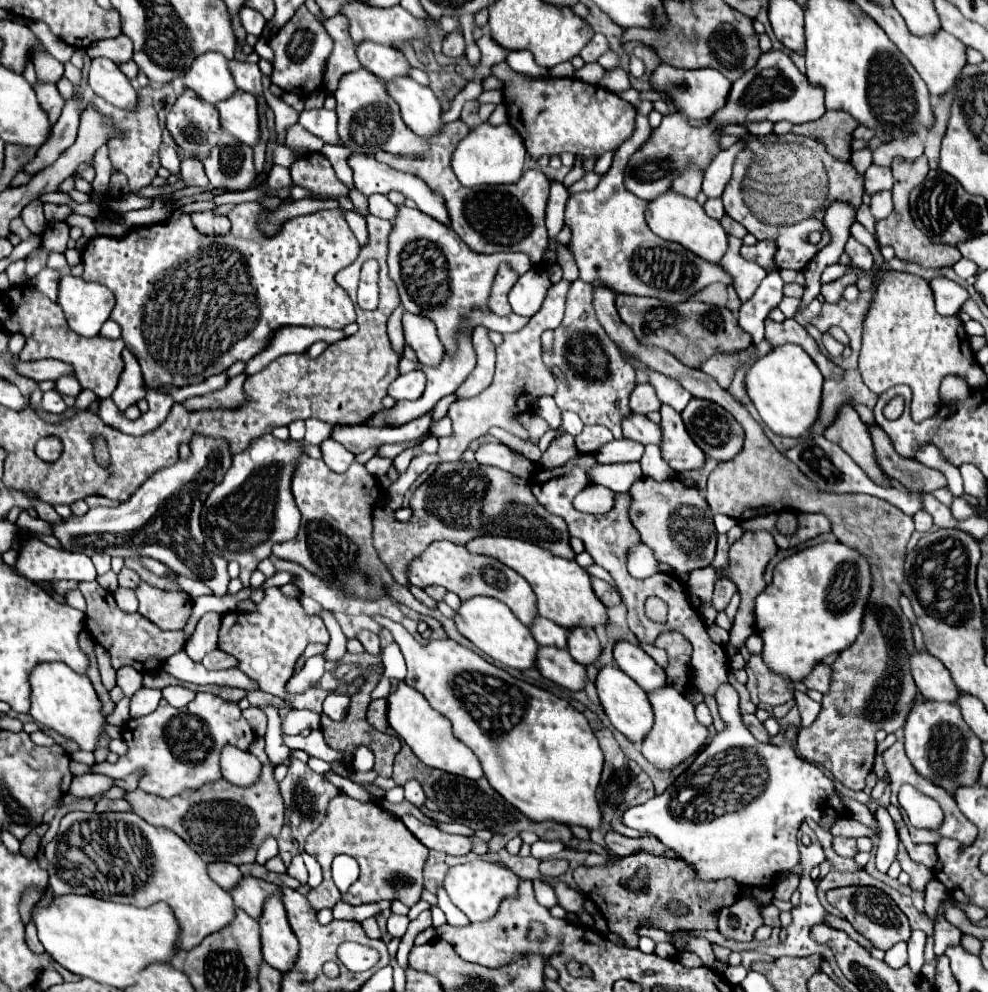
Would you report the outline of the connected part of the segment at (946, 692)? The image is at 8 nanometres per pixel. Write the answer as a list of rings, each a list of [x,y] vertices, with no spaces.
[[[914,653],[910,661],[916,687],[924,699],[946,703],[954,703],[958,699],[960,691],[954,681],[950,681],[950,671],[946,671],[936,657],[930,657],[930,653]]]

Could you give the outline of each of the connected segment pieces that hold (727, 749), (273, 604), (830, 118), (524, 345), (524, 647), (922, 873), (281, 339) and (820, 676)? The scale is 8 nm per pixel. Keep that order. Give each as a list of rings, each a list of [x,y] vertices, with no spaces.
[[[730,684],[720,687],[716,701],[726,729],[718,733],[710,745],[706,745],[688,771],[682,773],[662,795],[656,795],[648,803],[630,807],[622,815],[622,823],[636,831],[658,837],[664,845],[674,849],[680,859],[694,865],[698,879],[714,881],[732,877],[738,885],[770,887],[778,871],[790,871],[800,863],[800,851],[796,843],[800,823],[804,819],[814,819],[822,829],[830,831],[838,819],[848,815],[848,809],[840,799],[834,781],[826,777],[816,765],[796,757],[796,725],[788,725],[782,745],[758,743],[740,719],[740,697],[735,688]]]
[[[270,587],[270,589],[266,589],[266,597],[258,605],[256,611],[224,615],[218,647],[222,651],[234,655],[238,659],[238,669],[242,669],[254,681],[258,681],[262,691],[290,701],[294,709],[308,709],[308,711],[314,711],[314,713],[322,713],[322,701],[328,695],[343,693],[351,697],[364,684],[364,678],[358,676],[351,684],[342,685],[335,691],[312,685],[302,695],[286,695],[284,685],[292,677],[292,669],[296,665],[296,659],[304,653],[304,649],[310,643],[328,643],[328,639],[330,637],[328,637],[326,625],[324,625],[324,621],[320,617],[306,615],[306,611],[302,609],[298,599],[282,595],[278,587]]]
[[[828,111],[822,119],[794,125],[788,121],[780,121],[774,125],[776,135],[796,133],[802,137],[810,137],[816,141],[822,141],[828,149],[828,153],[840,161],[850,159],[850,141],[852,131],[858,127],[858,123],[844,111]]]
[[[562,279],[558,283],[554,283],[550,289],[548,289],[548,295],[542,303],[542,309],[528,321],[528,325],[518,331],[518,333],[510,333],[510,335],[504,335],[504,343],[500,347],[496,347],[496,353],[498,353],[498,359],[496,359],[496,375],[494,375],[494,381],[490,387],[486,387],[480,395],[476,397],[470,397],[470,399],[456,399],[448,413],[450,413],[450,419],[452,419],[452,425],[456,425],[458,429],[464,429],[466,427],[466,433],[460,433],[460,435],[466,435],[466,445],[480,437],[480,435],[486,435],[490,427],[498,425],[498,427],[504,427],[506,431],[518,435],[518,437],[526,437],[528,433],[522,429],[522,425],[516,421],[516,415],[532,409],[532,403],[540,397],[540,395],[554,395],[556,391],[556,383],[554,383],[554,377],[550,373],[550,369],[542,363],[542,351],[540,351],[540,335],[544,329],[556,329],[564,317],[564,301],[566,301],[566,293],[570,289],[570,281]]]
[[[474,597],[470,601],[462,601],[462,607],[456,611],[454,621],[456,621],[458,631],[466,639],[470,639],[488,657],[492,657],[512,669],[520,669],[520,671],[536,667],[538,643],[534,641],[530,629],[524,627],[522,621],[518,621],[514,617],[514,613],[510,613],[510,609],[506,605],[502,605],[498,599]]]
[[[900,843],[900,847],[898,847],[898,859],[900,859],[902,871],[906,871],[906,873],[910,875],[910,887],[912,887],[914,891],[924,891],[926,885],[932,881],[934,873],[932,873],[928,867],[924,867],[924,865],[920,865],[920,863],[914,863],[914,861],[908,857],[908,853],[906,853],[906,849],[904,849],[902,843]]]
[[[284,325],[274,337],[270,337],[270,345],[258,353],[258,357],[252,357],[244,369],[246,375],[262,371],[266,365],[270,365],[276,357],[286,355],[286,353],[302,353],[306,351],[314,341],[326,341],[334,343],[342,339],[342,331],[334,329],[314,329],[314,327],[292,327]]]
[[[820,663],[820,665],[814,667],[814,671],[810,673],[810,677],[804,679],[804,685],[808,689],[816,689],[820,693],[828,693],[828,689],[830,689],[830,677],[832,677],[832,669],[828,665]]]

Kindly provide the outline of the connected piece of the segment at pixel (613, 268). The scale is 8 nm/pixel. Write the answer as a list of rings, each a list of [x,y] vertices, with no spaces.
[[[636,117],[634,135],[624,141],[614,153],[610,171],[600,179],[598,187],[586,193],[570,195],[566,203],[564,223],[572,229],[570,251],[574,253],[576,265],[580,269],[580,279],[590,285],[608,285],[618,293],[656,297],[662,301],[678,303],[686,301],[696,291],[720,281],[724,285],[732,283],[732,277],[722,271],[720,265],[712,265],[680,243],[664,241],[646,225],[646,199],[634,197],[624,185],[624,171],[630,157],[650,139],[652,127],[648,117]]]

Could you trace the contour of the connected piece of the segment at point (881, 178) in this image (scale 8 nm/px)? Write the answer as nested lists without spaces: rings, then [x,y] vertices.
[[[872,163],[864,175],[864,187],[870,195],[874,195],[876,191],[892,189],[892,169]]]

